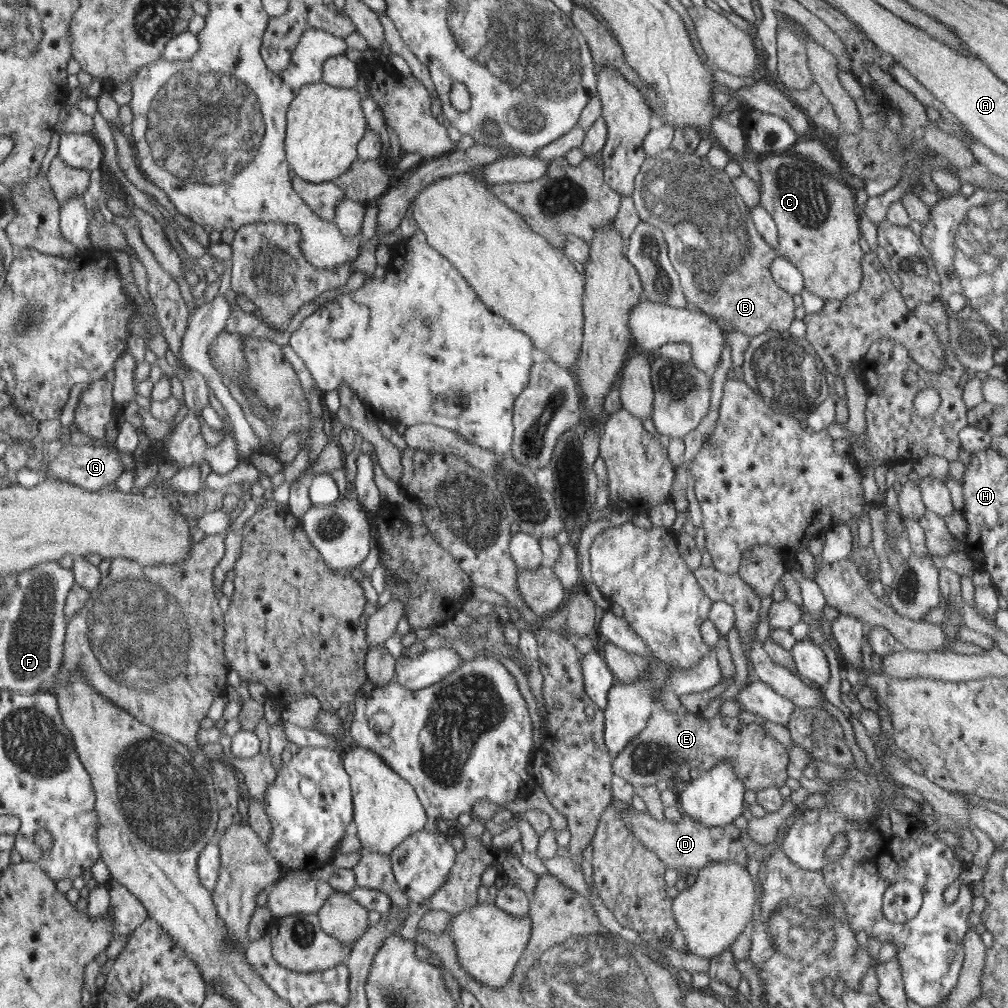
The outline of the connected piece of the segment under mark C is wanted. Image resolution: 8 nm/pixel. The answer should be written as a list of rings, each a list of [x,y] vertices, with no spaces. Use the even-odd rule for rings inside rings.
[[[793,153],[770,154],[757,161],[762,188],[758,201],[772,215],[779,236],[776,253],[787,258],[803,274],[804,288],[827,300],[842,300],[861,287],[861,260],[865,255],[858,241],[861,235],[855,205],[855,190],[828,174],[816,163]]]

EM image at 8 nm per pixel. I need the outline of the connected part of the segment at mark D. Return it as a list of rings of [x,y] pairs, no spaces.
[[[633,807],[621,810],[625,825],[628,825],[629,829],[660,857],[666,868],[686,866],[688,869],[700,869],[711,862],[733,860],[748,869],[748,857],[751,853],[745,848],[743,833],[736,825],[730,823],[726,826],[708,827],[696,822],[691,816],[682,816],[678,823],[672,823],[667,819],[654,819],[648,812],[637,811]]]

